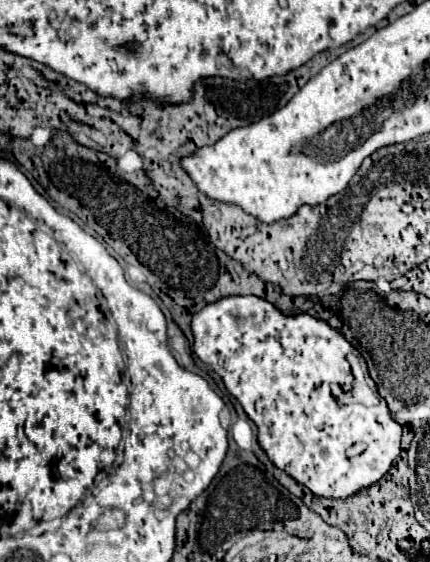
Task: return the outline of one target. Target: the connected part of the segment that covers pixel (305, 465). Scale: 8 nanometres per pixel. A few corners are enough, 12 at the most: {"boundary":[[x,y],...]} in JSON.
{"boundary":[[255,295],[195,313],[193,353],[279,469],[319,497],[371,487],[401,425],[351,345]]}

